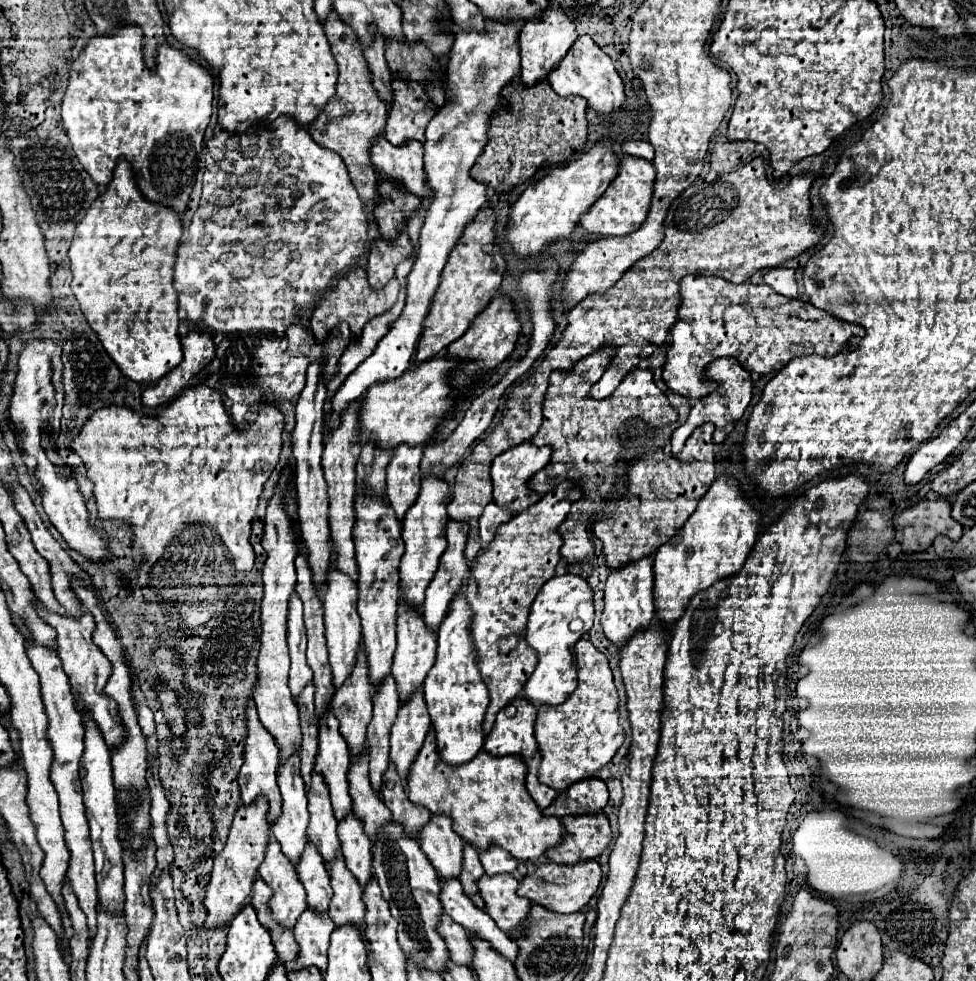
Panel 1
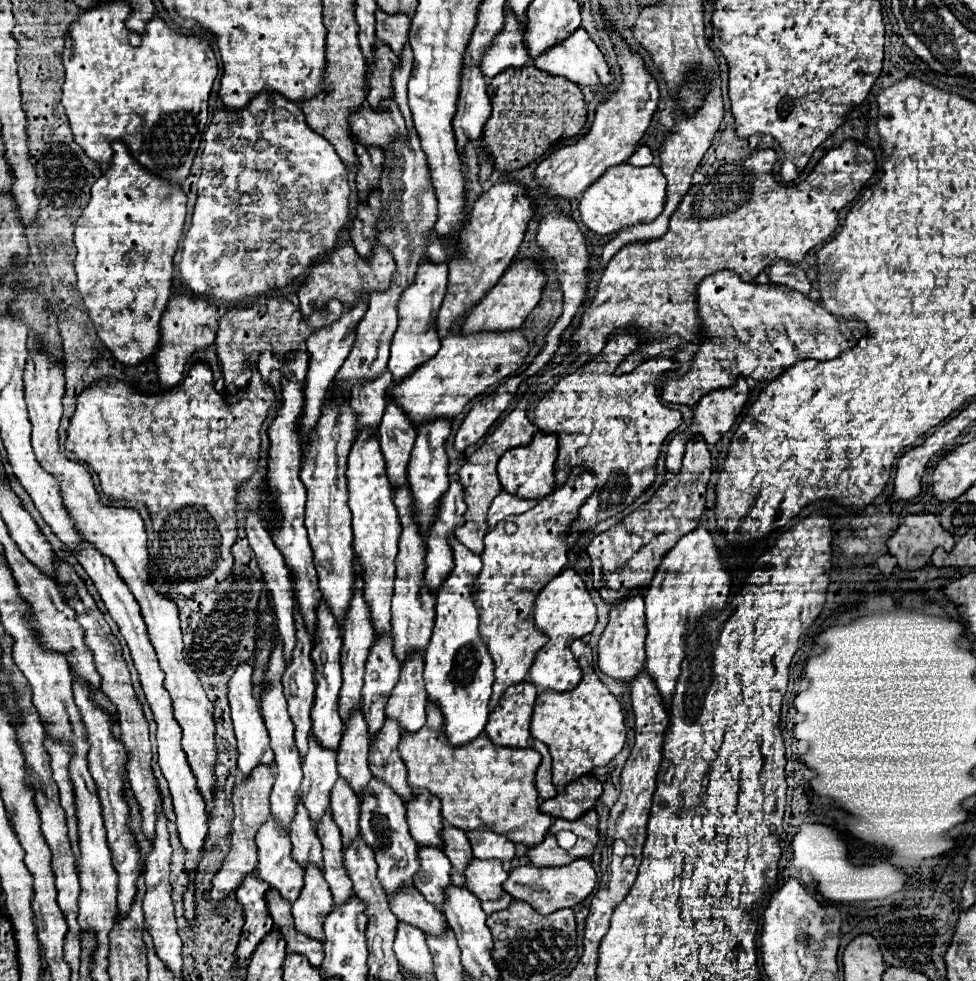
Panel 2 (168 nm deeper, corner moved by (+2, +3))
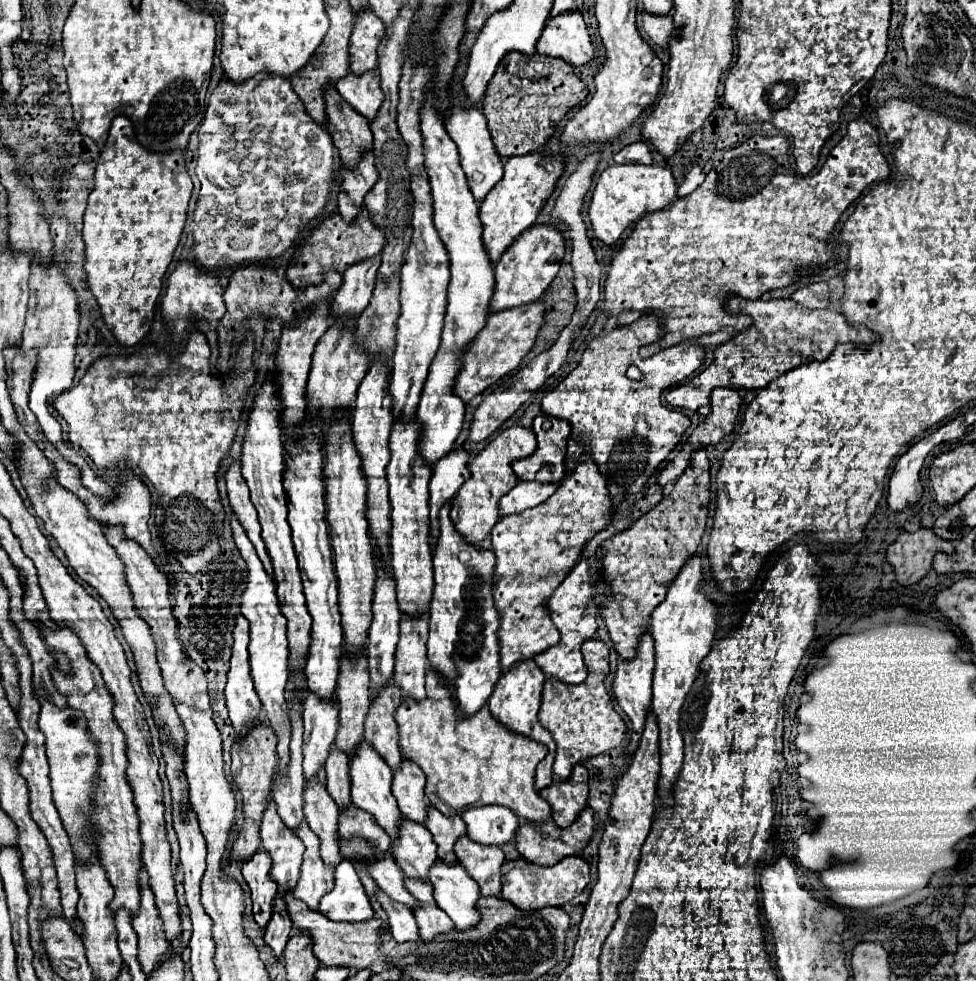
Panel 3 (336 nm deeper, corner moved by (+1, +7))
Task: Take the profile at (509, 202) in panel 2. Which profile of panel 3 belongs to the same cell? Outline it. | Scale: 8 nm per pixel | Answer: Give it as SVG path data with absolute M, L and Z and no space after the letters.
M540 154L516 156L504 164L504 178L480 202L480 220L484 226L482 240L492 264L500 260L500 256L522 232L536 224L536 216L540 214L544 202L550 198L562 168L564 166L560 158L544 158Z

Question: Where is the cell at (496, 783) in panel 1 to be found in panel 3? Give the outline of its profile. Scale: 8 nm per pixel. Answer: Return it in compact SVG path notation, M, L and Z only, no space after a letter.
M432 672L426 676L426 694L420 704L404 700L396 710L396 722L404 758L418 764L426 774L430 804L446 816L462 816L472 806L500 804L524 822L548 820L552 808L534 788L536 764L546 756L544 744L506 730L492 718L488 706L472 718L462 718L456 700L452 700L452 688L444 680L436 680Z

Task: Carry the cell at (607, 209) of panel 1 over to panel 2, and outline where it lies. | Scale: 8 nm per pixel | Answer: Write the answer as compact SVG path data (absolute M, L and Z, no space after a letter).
M619 164L615 168L609 168L595 184L591 184L591 188L587 188L579 204L581 220L589 230L601 236L615 234L635 224L651 222L663 210L665 188L667 188L667 180L657 166L651 164L651 166L637 168L631 164Z

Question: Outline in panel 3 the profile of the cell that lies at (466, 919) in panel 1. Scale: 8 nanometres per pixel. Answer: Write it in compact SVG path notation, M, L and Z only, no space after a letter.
M404 820L404 828L400 828L400 840L396 840L392 846L392 854L396 856L402 872L416 880L428 880L430 868L438 862L432 834L426 826L412 824L412 820Z

